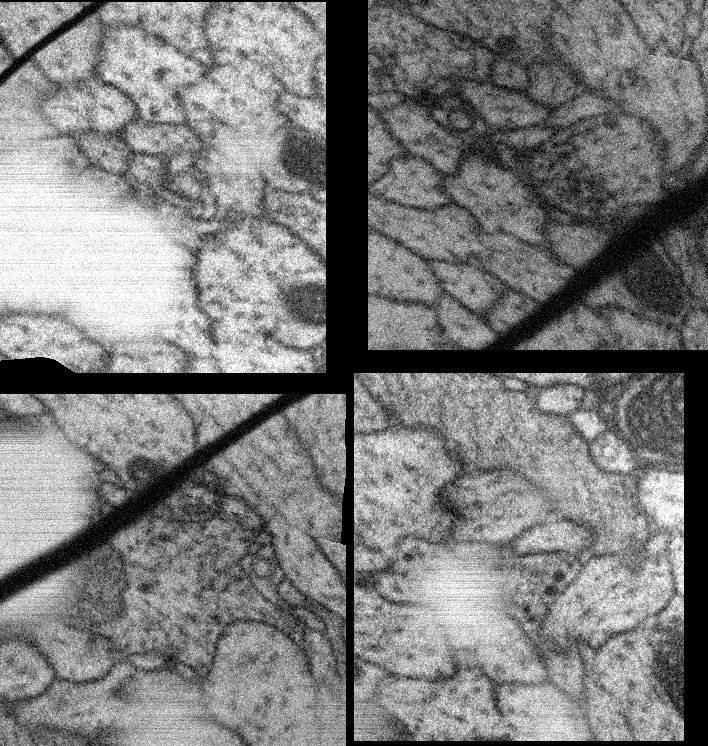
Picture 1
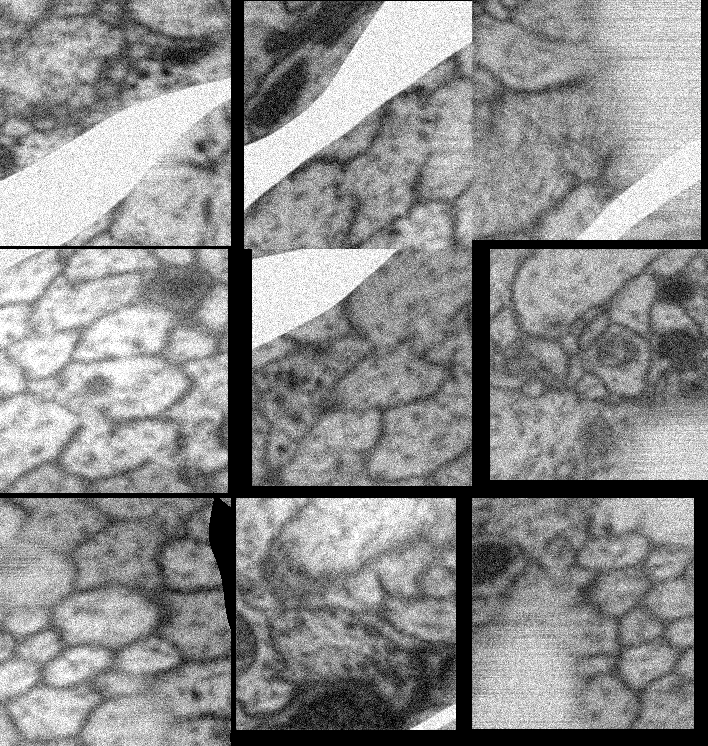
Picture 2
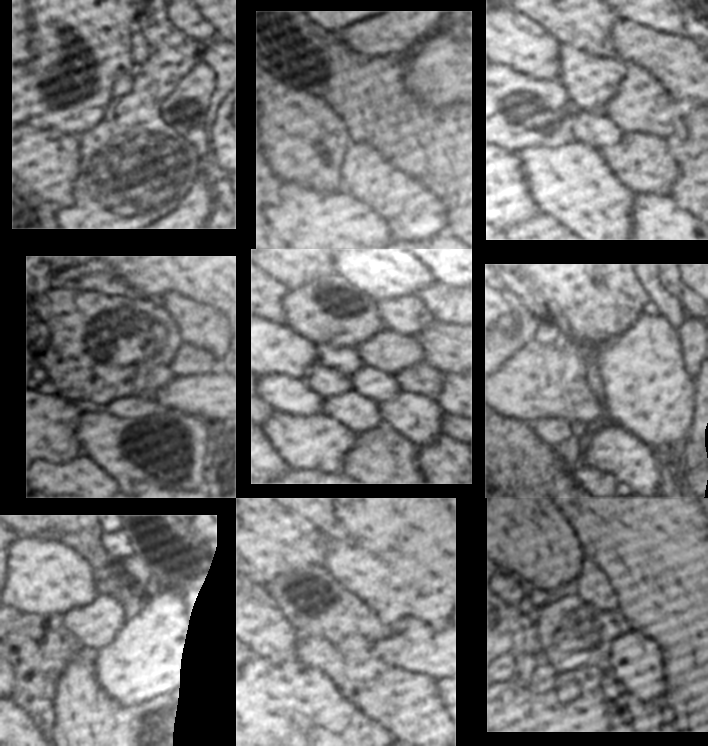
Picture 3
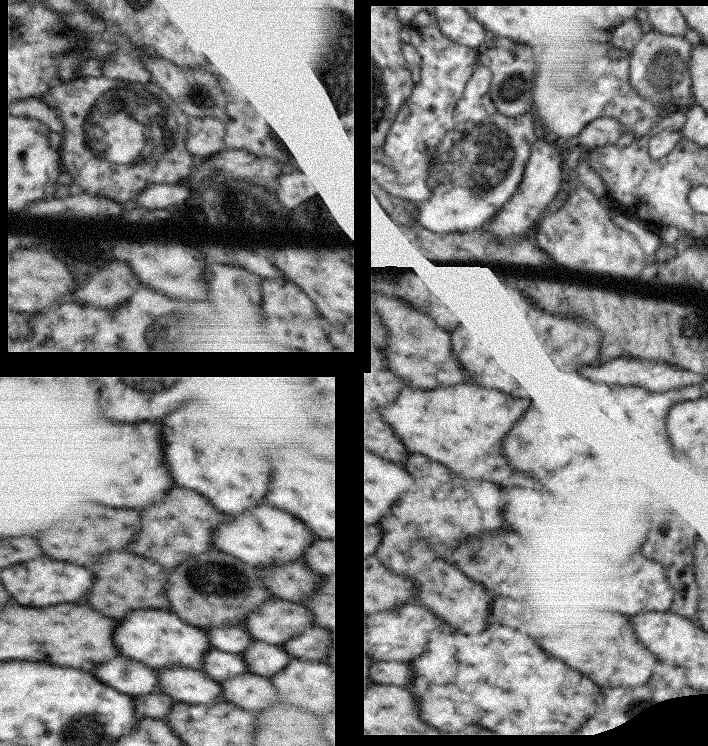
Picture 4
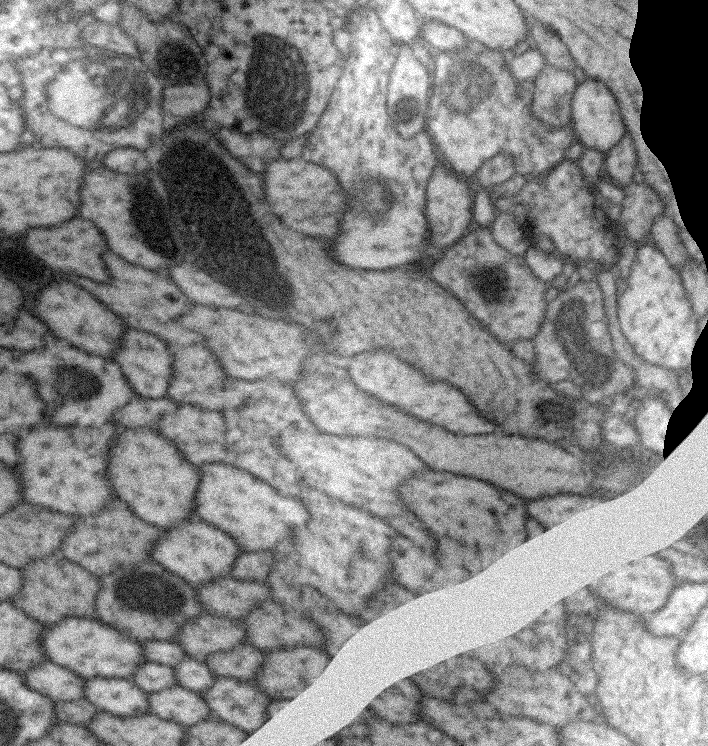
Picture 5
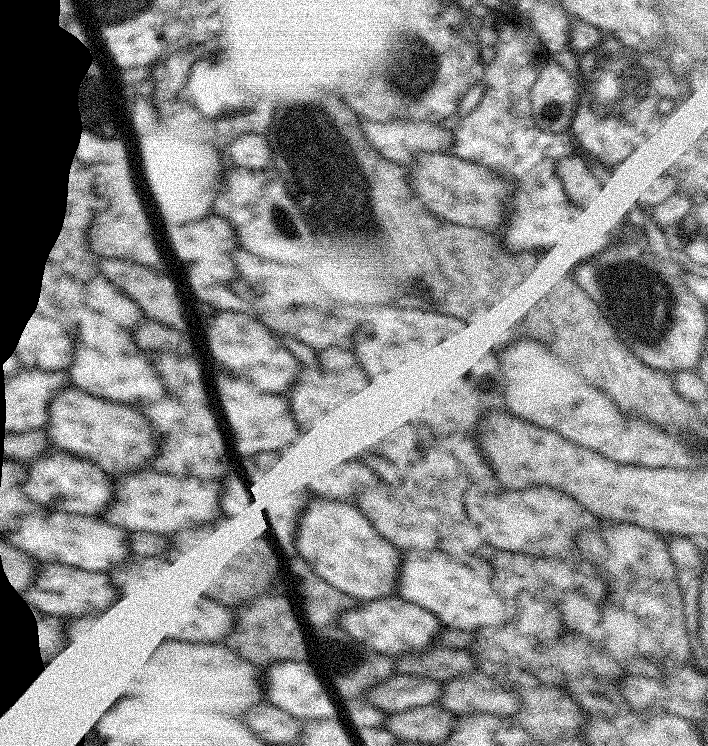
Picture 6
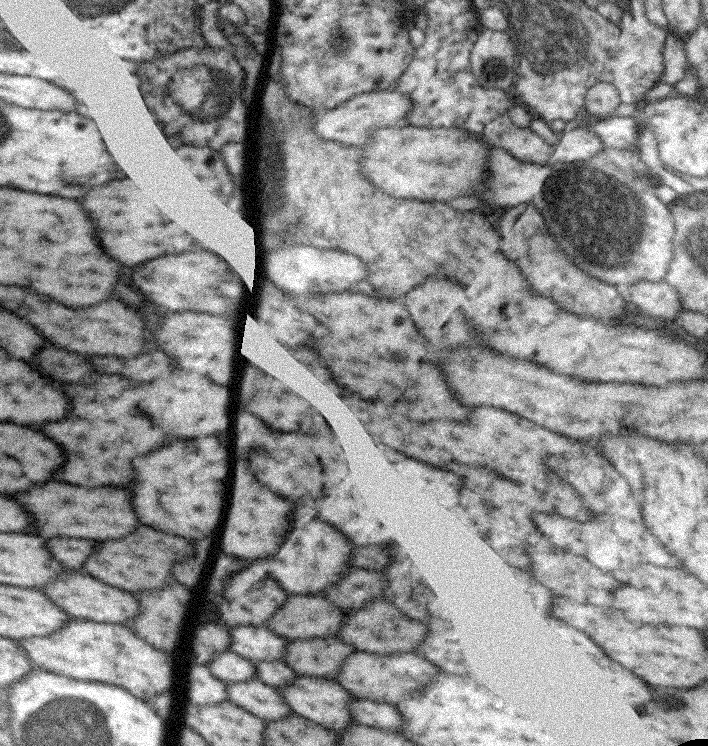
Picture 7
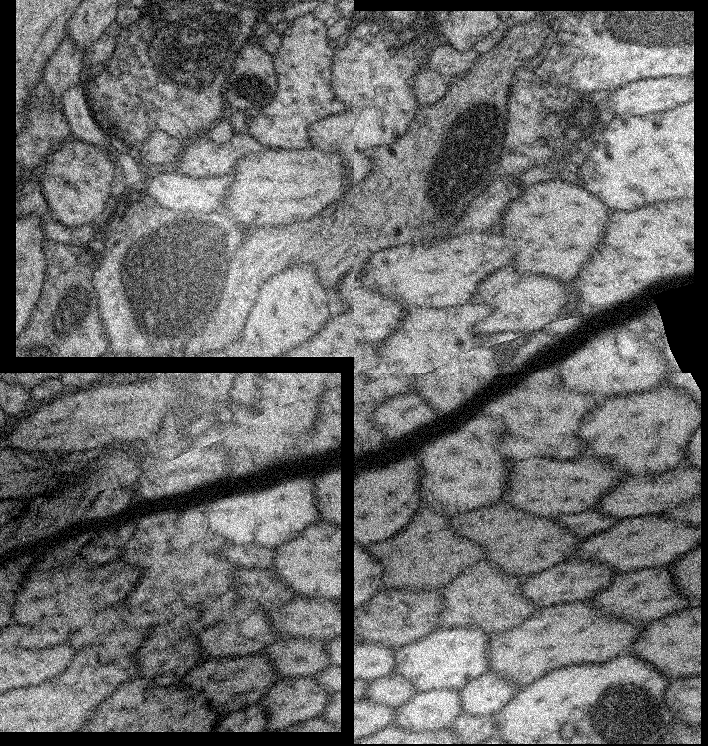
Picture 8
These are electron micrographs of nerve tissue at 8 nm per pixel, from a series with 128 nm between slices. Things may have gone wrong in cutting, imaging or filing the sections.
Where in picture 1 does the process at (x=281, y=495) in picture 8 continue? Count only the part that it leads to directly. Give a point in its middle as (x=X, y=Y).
(x=147, y=70)

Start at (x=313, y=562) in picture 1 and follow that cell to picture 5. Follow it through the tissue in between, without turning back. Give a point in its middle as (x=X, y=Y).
(x=597, y=121)

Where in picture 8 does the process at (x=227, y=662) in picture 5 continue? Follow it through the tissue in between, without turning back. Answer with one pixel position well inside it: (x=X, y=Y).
(x=299, y=658)

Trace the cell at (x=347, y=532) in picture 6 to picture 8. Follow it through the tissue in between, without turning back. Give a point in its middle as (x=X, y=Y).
(x=377, y=491)

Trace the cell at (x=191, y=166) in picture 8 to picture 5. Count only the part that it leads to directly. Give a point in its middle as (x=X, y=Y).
(x=449, y=207)

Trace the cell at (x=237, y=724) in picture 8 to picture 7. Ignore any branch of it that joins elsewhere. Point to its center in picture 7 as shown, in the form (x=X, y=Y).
(x=376, y=714)

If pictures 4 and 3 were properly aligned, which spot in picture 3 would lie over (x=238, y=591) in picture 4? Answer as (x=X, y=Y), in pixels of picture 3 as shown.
(x=377, y=324)

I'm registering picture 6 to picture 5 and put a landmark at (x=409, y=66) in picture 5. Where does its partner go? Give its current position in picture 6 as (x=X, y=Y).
(x=553, y=78)

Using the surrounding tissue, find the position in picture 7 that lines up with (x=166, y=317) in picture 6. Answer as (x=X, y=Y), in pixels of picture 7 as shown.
(x=36, y=340)

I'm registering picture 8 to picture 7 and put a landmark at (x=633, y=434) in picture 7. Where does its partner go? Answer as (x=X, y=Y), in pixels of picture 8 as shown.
(x=78, y=508)

